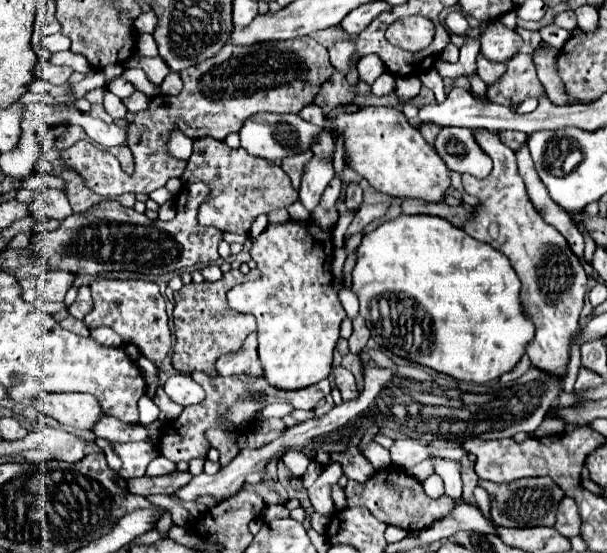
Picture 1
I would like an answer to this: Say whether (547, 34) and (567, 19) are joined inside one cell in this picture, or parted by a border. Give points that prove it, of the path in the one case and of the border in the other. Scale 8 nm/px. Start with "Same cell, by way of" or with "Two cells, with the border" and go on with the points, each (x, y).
Two cells, with the border (553, 25), (559, 26), (564, 30), (570, 31), (571, 33)

